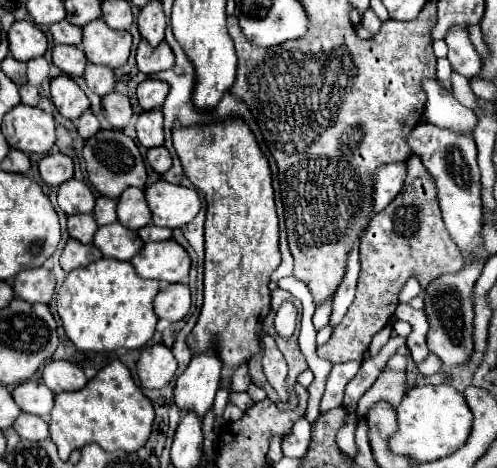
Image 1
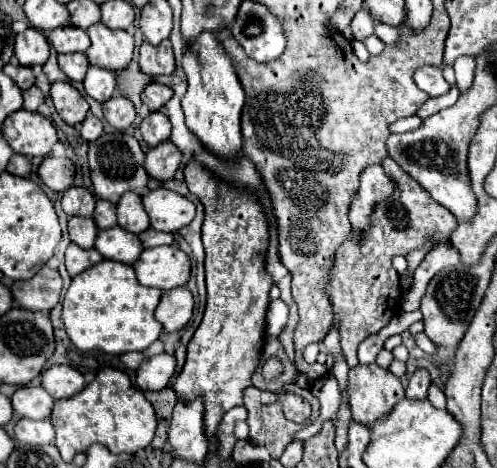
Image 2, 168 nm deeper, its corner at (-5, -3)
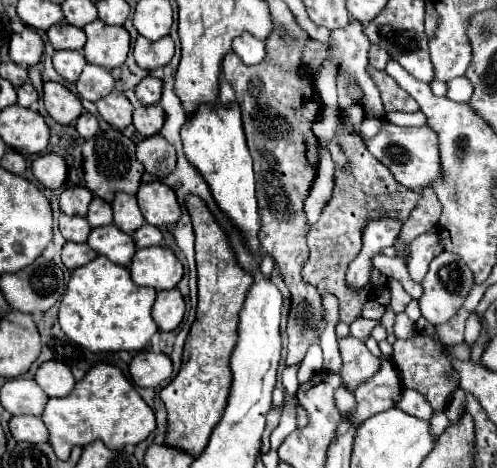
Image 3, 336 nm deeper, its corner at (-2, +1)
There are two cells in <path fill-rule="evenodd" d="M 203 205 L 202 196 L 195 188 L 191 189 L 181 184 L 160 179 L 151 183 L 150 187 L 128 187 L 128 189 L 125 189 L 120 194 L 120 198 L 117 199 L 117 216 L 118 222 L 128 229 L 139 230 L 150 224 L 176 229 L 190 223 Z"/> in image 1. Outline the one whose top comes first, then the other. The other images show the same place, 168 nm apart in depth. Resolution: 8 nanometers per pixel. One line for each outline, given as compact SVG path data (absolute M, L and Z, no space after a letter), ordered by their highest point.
M162 179L145 187L145 197L152 214L152 224L176 229L190 223L204 205L197 190Z
M128 187L117 199L118 222L128 229L139 230L152 224L152 214L145 197L145 188Z

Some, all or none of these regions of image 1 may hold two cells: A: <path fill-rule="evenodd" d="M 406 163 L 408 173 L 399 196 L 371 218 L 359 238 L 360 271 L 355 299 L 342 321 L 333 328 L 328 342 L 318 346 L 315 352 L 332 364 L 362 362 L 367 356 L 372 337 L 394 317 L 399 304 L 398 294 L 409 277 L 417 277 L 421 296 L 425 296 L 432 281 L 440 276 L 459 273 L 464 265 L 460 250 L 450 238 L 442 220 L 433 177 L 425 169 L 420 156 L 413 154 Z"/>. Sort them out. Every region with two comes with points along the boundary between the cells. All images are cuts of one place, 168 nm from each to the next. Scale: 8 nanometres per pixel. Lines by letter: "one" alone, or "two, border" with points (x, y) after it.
A: one

